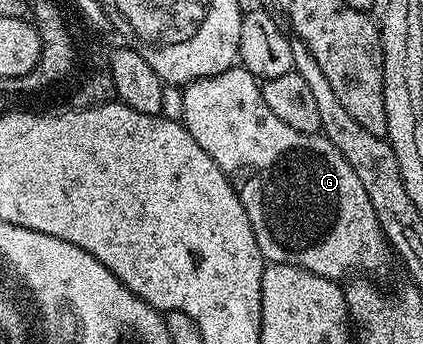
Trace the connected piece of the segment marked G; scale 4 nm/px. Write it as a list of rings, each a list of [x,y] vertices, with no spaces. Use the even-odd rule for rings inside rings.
[[[242,66],[230,68],[221,74],[213,74],[209,78],[194,80],[193,83],[183,88],[183,97],[185,98],[185,114],[181,123],[189,130],[189,134],[193,134],[197,146],[201,146],[201,150],[205,150],[205,154],[209,154],[209,158],[213,158],[213,162],[217,162],[217,166],[226,174],[228,180],[238,186],[239,197],[245,206],[245,214],[249,214],[249,222],[253,226],[253,234],[257,238],[257,246],[261,250],[264,261],[272,264],[287,264],[290,268],[300,268],[302,272],[312,272],[314,276],[320,276],[329,282],[336,282],[335,280],[339,279],[342,281],[352,274],[362,274],[367,278],[379,278],[375,276],[383,276],[390,270],[393,249],[387,242],[386,234],[381,230],[381,222],[377,222],[377,214],[373,211],[373,202],[369,202],[369,194],[365,194],[365,186],[361,186],[361,178],[357,178],[357,173],[354,172],[353,166],[349,166],[345,154],[341,154],[338,144],[329,142],[329,138],[325,138],[319,132],[302,133],[281,122],[277,115],[269,110],[269,105],[262,96],[260,81],[256,80],[255,76],[249,74],[249,70],[245,70]]]

